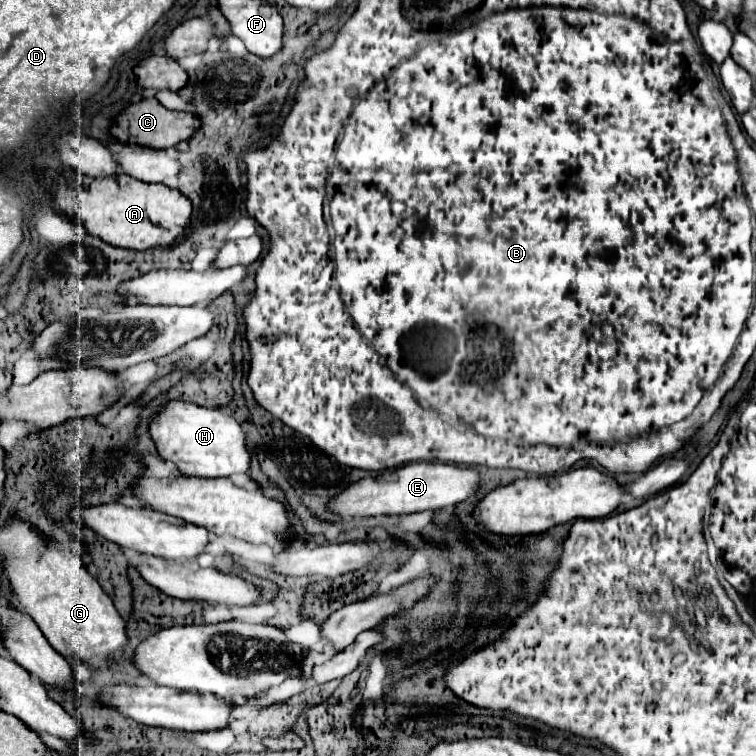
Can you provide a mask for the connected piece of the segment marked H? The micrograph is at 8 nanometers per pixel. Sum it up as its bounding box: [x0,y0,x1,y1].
[150,402,250,478]

